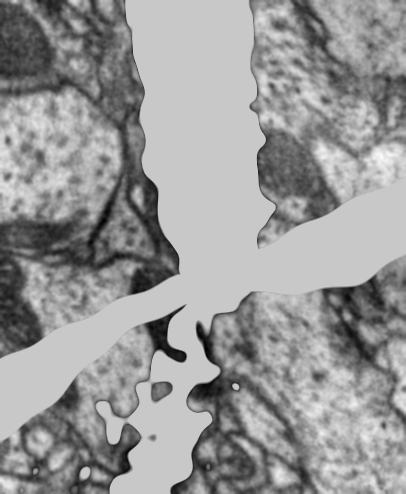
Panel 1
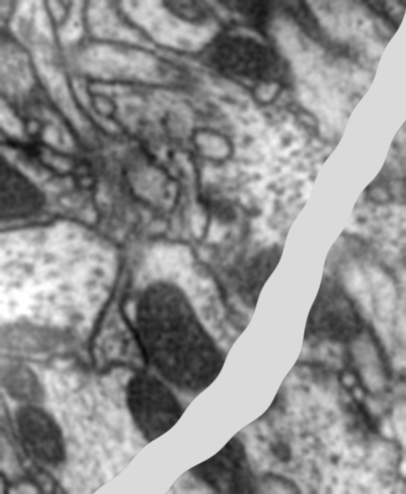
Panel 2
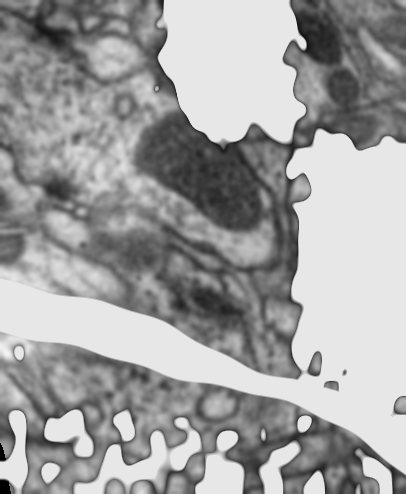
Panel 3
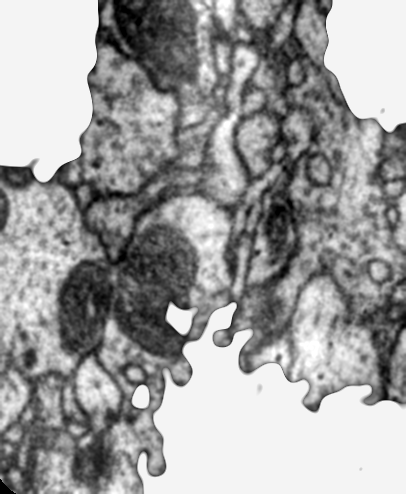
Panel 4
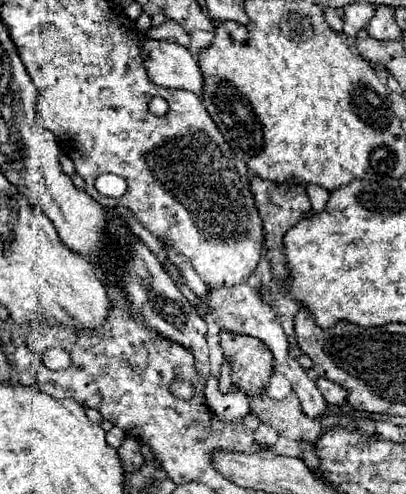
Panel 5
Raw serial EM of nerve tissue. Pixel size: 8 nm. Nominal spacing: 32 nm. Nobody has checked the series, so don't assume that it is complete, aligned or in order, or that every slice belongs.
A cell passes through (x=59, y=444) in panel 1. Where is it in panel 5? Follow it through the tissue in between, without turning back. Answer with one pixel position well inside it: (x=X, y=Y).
(x=356, y=15)

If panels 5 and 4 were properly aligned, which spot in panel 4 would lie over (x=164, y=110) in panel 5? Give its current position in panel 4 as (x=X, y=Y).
(x=133, y=369)

